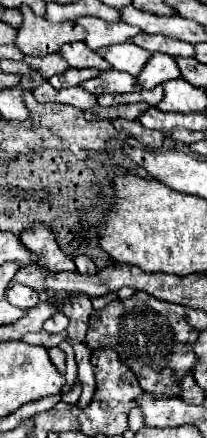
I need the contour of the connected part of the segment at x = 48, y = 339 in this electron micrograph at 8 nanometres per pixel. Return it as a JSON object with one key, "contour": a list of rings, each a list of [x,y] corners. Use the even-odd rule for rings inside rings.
{"contour":[[[40,330],[40,332],[36,332],[36,334],[26,334],[22,340],[24,340],[26,344],[40,344],[40,346],[52,348],[52,346],[58,346],[62,340],[66,340],[66,332],[48,334],[46,330]]]}

